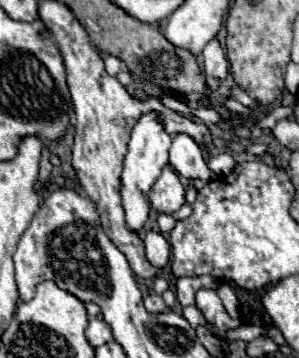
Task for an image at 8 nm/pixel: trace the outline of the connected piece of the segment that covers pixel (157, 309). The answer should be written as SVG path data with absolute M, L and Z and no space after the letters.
M158 294L146 296L146 298L144 298L144 306L146 306L146 310L152 312L152 314L160 314L160 312L166 310L166 304L164 304L162 296L158 296Z

